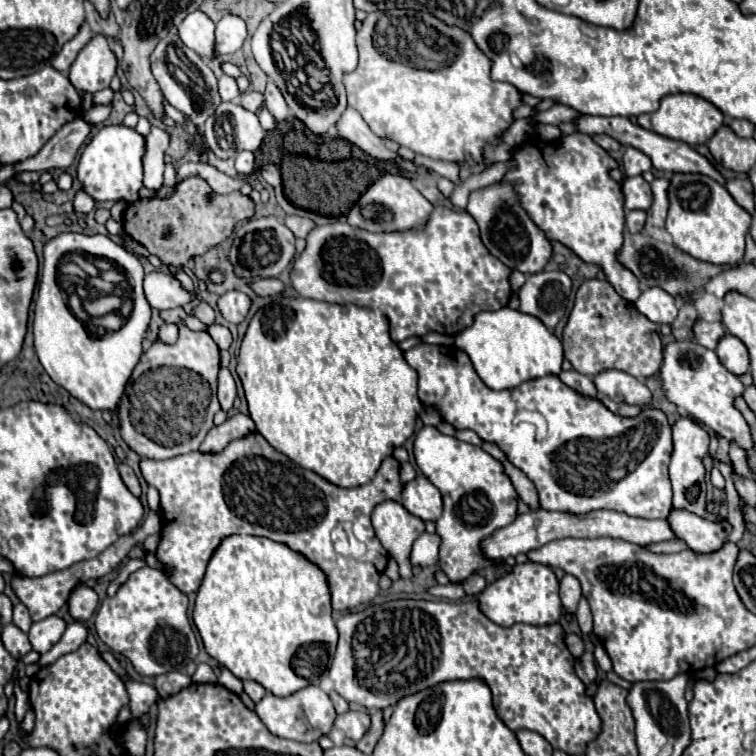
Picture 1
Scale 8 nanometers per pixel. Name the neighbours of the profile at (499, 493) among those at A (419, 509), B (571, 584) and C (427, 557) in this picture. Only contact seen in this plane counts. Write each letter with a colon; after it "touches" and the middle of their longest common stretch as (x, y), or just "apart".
A: touches (439, 492)
B: apart
C: touches (440, 546)

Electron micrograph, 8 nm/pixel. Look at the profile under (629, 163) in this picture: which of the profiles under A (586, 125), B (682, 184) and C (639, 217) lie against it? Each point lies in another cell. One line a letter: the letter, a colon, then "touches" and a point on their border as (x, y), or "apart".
A: touches (642, 152)
B: apart
C: apart

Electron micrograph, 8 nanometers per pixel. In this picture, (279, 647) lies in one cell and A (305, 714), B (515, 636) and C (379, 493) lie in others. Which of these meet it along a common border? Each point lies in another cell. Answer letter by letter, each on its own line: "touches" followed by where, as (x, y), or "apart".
A: touches (290, 694)
B: touches (336, 630)
C: touches (280, 543)

